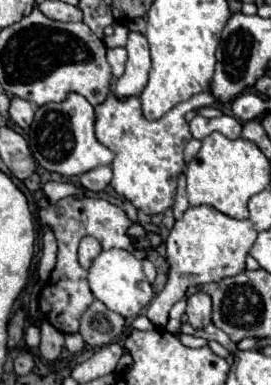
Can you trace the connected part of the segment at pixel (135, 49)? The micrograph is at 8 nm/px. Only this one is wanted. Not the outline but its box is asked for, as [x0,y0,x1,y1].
[113,33,151,99]

